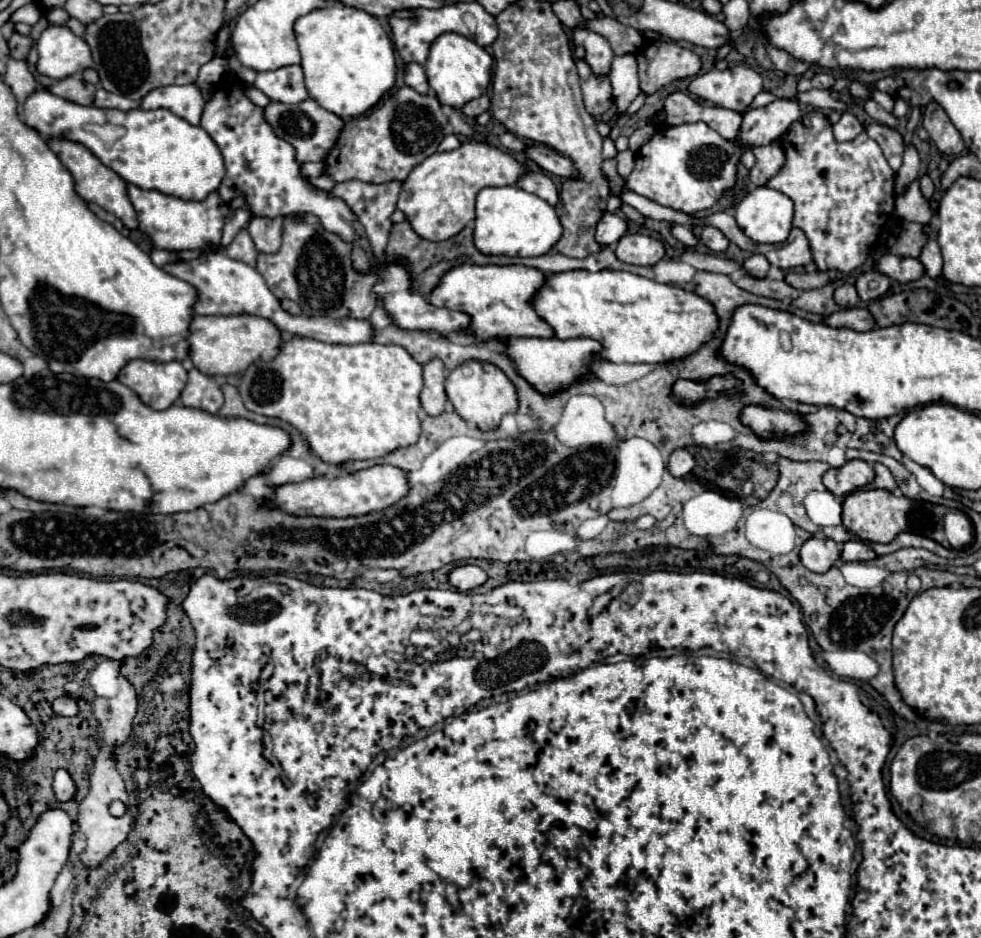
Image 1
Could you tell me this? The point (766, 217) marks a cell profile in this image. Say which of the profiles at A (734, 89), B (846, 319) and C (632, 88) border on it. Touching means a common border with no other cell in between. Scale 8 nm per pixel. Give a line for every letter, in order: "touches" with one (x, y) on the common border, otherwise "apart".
A: apart
B: apart
C: apart

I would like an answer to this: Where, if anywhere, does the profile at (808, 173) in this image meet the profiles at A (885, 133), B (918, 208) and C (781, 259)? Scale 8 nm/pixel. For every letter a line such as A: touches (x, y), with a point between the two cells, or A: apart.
A: touches (880, 149)
B: touches (893, 206)
C: touches (806, 239)

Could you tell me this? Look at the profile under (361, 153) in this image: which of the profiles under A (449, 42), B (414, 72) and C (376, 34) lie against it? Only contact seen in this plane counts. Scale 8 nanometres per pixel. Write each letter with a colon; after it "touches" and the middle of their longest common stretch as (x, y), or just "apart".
A: touches (437, 98)
B: touches (416, 90)
C: touches (367, 111)

